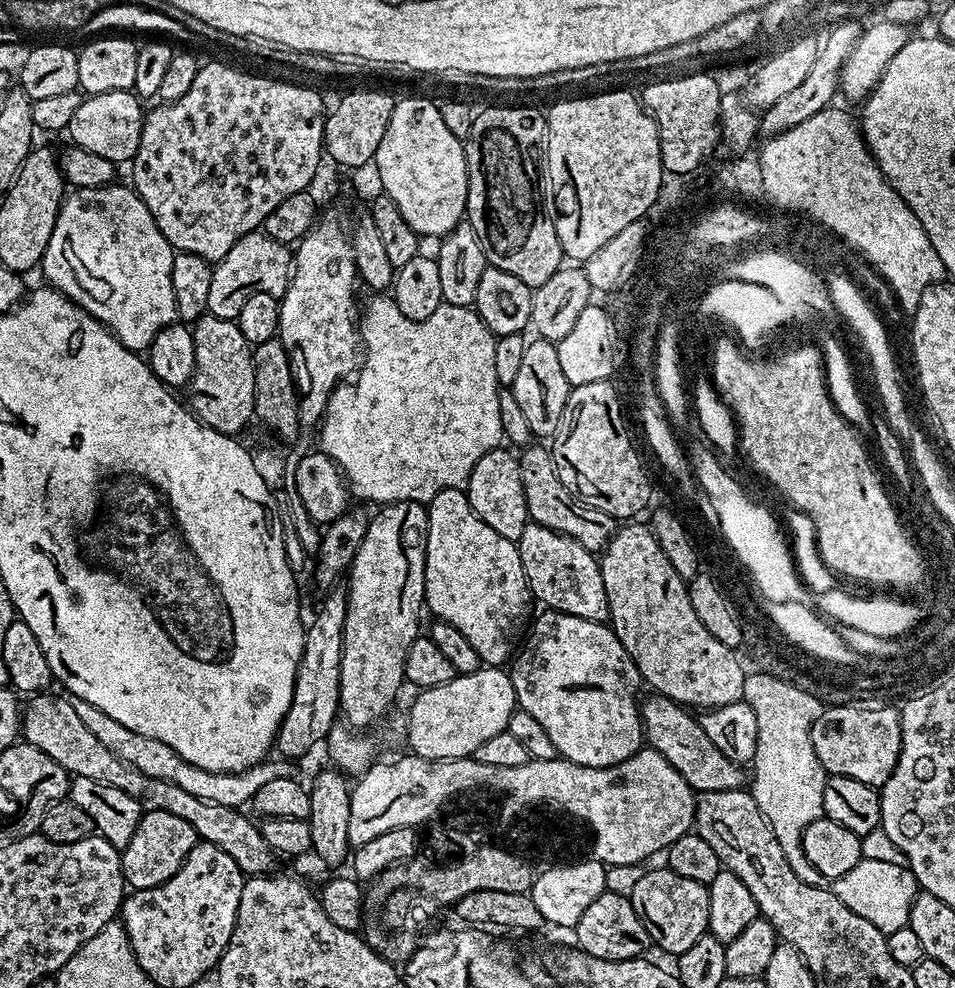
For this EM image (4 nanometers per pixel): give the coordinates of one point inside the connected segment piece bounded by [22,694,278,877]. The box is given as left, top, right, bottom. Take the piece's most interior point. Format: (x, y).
(49, 722)

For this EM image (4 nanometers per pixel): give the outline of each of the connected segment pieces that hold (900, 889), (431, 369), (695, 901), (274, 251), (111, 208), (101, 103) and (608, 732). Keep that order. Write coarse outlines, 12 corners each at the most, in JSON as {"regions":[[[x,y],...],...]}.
{"regions":[[[863,858],[831,881],[839,900],[885,934],[908,927],[911,868]],[[475,307],[358,320],[319,447],[355,499],[427,505],[505,443]],[[667,866],[630,899],[649,941],[679,958],[708,932],[707,887]],[[263,230],[215,261],[207,315],[235,320],[250,294],[284,295],[294,252]],[[128,186],[65,195],[45,281],[131,352],[177,319]],[[129,90],[85,95],[71,143],[117,166],[136,157],[146,115]],[[544,610],[510,664],[519,711],[579,766],[645,739],[607,623]]]}

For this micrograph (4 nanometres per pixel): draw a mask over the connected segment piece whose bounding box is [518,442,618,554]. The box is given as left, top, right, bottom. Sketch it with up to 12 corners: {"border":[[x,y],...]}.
{"border":[[551,447],[519,453],[528,519],[599,554],[616,517],[558,478]]}

